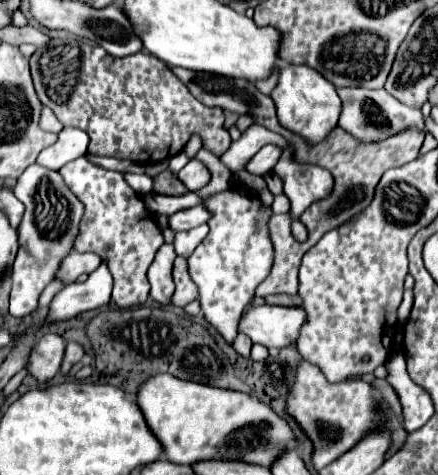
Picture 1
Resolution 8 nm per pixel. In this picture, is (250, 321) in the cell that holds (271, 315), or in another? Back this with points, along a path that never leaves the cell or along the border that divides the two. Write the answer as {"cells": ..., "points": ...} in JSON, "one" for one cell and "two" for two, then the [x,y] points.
{"cells":"one","points":[[260,317]]}

